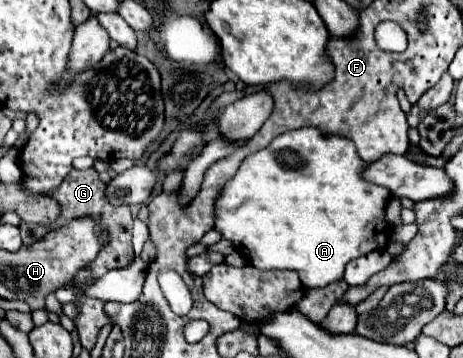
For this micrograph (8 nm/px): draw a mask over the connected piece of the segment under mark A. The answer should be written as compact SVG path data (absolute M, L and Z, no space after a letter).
M299 128L299 130L291 130L285 132L281 136L277 136L265 150L259 150L255 154L251 154L249 158L245 158L237 170L237 174L225 184L225 188L221 190L221 196L217 198L217 222L215 222L215 230L219 230L223 234L223 238L231 240L235 244L235 250L247 258L247 262L251 266L255 266L257 270L295 270L303 282L305 288L321 288L327 286L331 282L337 282L343 278L343 270L347 266L347 262L365 256L369 252L375 250L383 250L389 242L389 234L391 234L391 226L385 220L385 208L387 202L391 198L391 192L383 186L371 184L367 180L363 180L361 172L365 170L365 162L359 158L355 144L343 136L335 136L335 134L323 134L319 128Z

